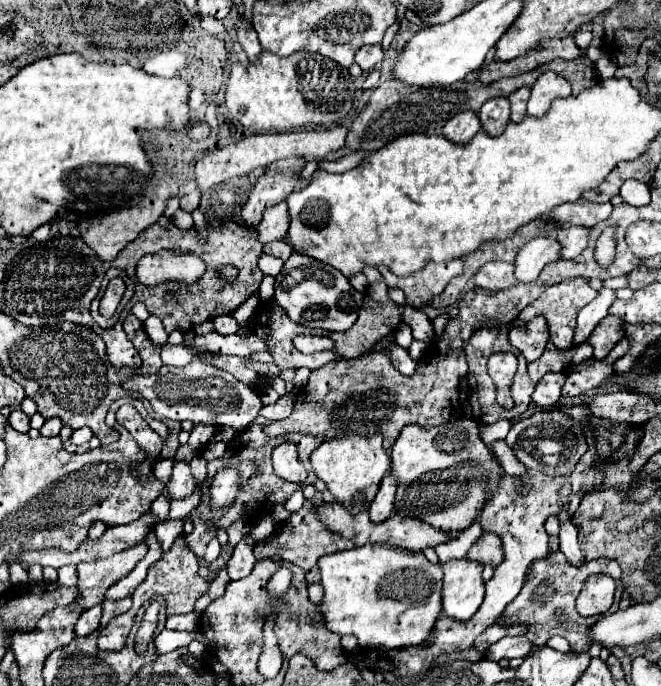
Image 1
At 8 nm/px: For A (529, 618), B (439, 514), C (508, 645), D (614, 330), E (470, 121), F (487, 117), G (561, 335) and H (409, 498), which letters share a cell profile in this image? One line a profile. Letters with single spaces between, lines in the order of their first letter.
A
B H
C
D
E
F
G

